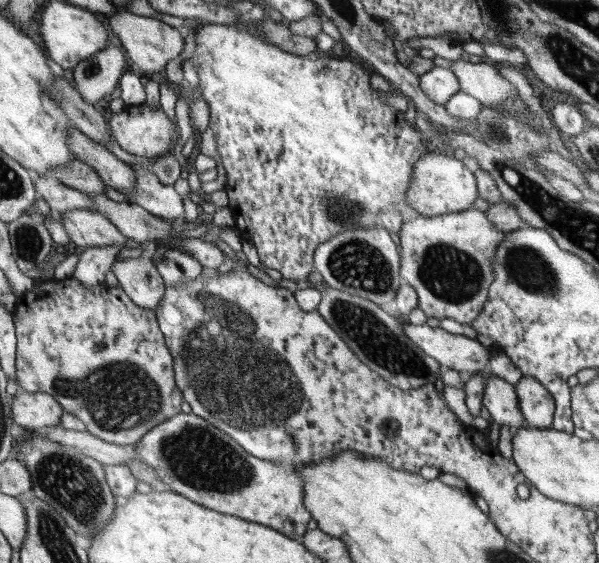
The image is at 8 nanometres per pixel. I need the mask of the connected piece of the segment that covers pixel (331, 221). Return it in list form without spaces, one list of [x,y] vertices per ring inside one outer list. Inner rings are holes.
[[[201,22],[195,30],[195,56],[185,58],[185,66],[193,66],[195,74],[199,76],[199,86],[195,88],[195,94],[203,98],[209,106],[209,128],[215,132],[217,138],[217,152],[221,158],[221,166],[225,168],[225,192],[229,198],[227,208],[233,214],[235,230],[251,242],[257,250],[259,262],[269,268],[281,272],[283,278],[291,282],[305,282],[305,278],[315,270],[313,268],[313,252],[321,242],[331,240],[333,236],[347,232],[347,230],[367,230],[373,228],[375,218],[379,212],[385,210],[397,210],[401,214],[401,208],[405,206],[405,194],[411,186],[413,180],[413,168],[421,156],[427,154],[425,142],[421,142],[421,132],[415,126],[415,122],[405,122],[403,112],[395,112],[395,108],[385,106],[377,98],[377,90],[371,90],[369,84],[369,72],[365,66],[357,66],[345,58],[301,58],[289,52],[283,52],[277,46],[271,46],[263,42],[259,36],[251,36],[247,30],[237,30],[229,26],[217,26],[217,24],[207,24]]]

